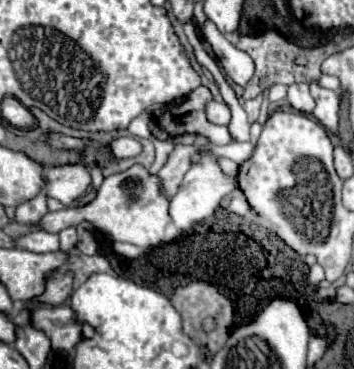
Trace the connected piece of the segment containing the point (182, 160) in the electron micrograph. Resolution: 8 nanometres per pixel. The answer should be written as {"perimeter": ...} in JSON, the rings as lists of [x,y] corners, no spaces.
{"perimeter":[[[199,136],[199,138],[195,140],[195,144],[191,144],[191,146],[183,146],[183,144],[177,144],[177,146],[175,146],[175,150],[173,150],[173,154],[169,156],[167,164],[165,164],[165,166],[159,170],[159,174],[157,174],[157,178],[159,178],[159,182],[161,182],[161,194],[165,194],[167,198],[171,198],[171,196],[177,192],[177,188],[179,188],[183,176],[187,174],[187,170],[189,170],[189,166],[191,166],[189,158],[197,152],[197,148],[199,148],[205,140],[207,140],[205,136]]]}

